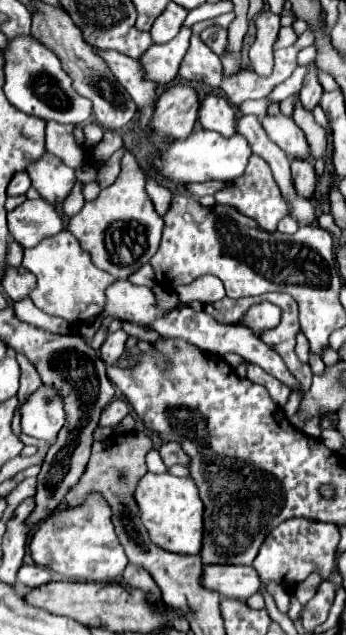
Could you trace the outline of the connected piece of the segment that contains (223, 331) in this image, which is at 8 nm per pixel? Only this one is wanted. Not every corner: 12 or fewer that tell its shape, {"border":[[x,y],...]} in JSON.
{"border":[[188,306],[152,326],[206,352],[234,352],[292,390],[284,360],[242,324]]}

